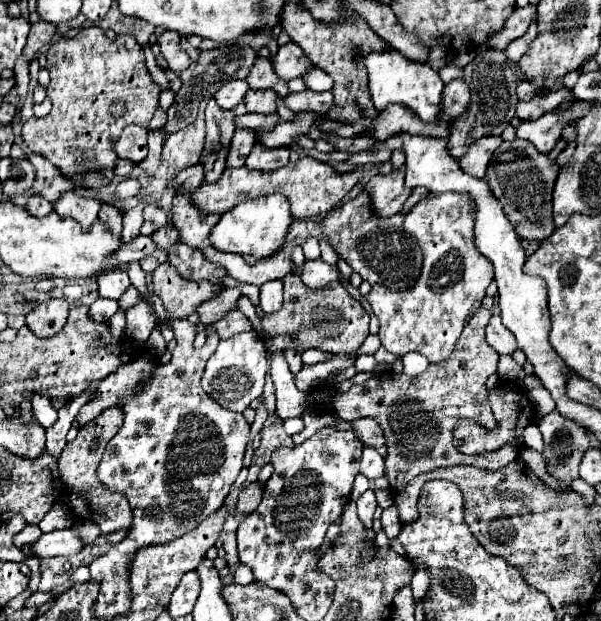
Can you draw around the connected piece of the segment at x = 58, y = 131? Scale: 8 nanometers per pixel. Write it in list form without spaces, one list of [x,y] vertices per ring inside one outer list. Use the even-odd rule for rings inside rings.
[[[87,27],[81,29],[79,35],[71,39],[61,39],[49,47],[47,71],[51,73],[47,97],[51,99],[53,109],[49,115],[41,119],[31,117],[27,123],[23,123],[21,137],[33,153],[49,159],[61,171],[61,175],[71,179],[75,185],[83,189],[103,189],[115,177],[115,161],[117,161],[115,143],[121,131],[127,125],[147,127],[155,109],[159,107],[161,89],[151,81],[147,73],[143,49],[131,35],[117,35],[115,41],[109,41],[101,27]],[[117,101],[123,101],[127,105],[127,111],[119,117],[111,113],[111,105]]]

